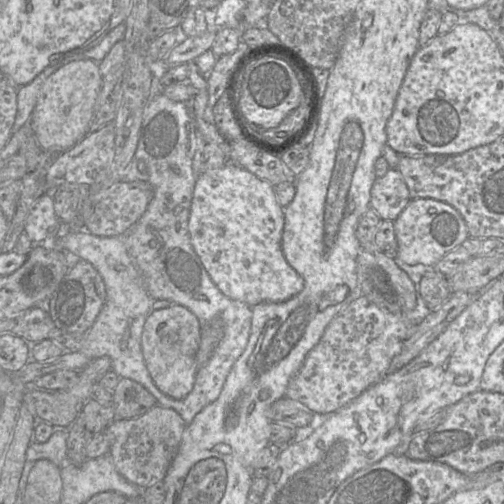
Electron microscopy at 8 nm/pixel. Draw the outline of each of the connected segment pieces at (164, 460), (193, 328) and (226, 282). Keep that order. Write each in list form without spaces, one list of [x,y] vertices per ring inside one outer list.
[[[158,404],[135,419],[115,419],[103,432],[110,442],[111,456],[116,470],[129,482],[146,488],[163,481],[181,444],[187,425],[173,409]]]
[[[180,304],[152,310],[147,317],[142,333],[142,353],[152,380],[165,395],[181,400],[193,389],[198,370],[196,355],[201,333],[201,321]]]
[[[233,161],[227,162],[221,168],[209,170],[197,176],[189,217],[191,243],[213,282],[231,299],[241,301],[250,307],[254,307],[262,302],[283,302],[289,300],[303,290],[305,284],[303,277],[288,264],[282,251],[284,223],[285,210],[278,202],[275,187],[268,181],[256,176]]]

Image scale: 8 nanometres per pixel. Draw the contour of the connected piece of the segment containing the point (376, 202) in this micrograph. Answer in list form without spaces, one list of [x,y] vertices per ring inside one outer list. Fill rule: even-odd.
[[[397,169],[376,178],[370,191],[370,208],[381,220],[394,221],[410,202],[408,187]]]

